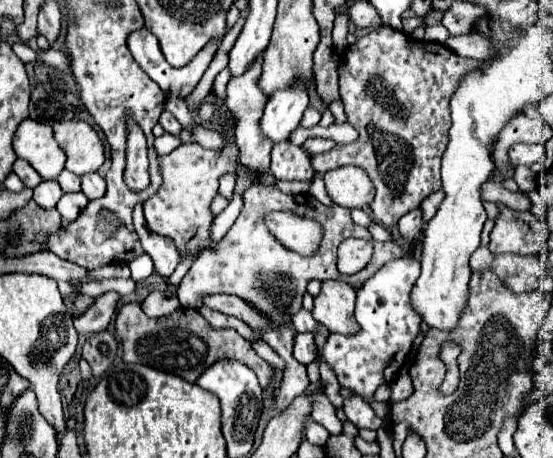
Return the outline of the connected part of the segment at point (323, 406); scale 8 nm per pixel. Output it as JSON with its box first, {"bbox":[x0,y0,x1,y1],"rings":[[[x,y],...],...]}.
{"bbox":[309,392,343,435],"rings":[[[317,392],[309,397],[313,404],[312,420],[322,425],[330,435],[340,434],[343,423],[337,418],[335,407],[323,392]]]}

